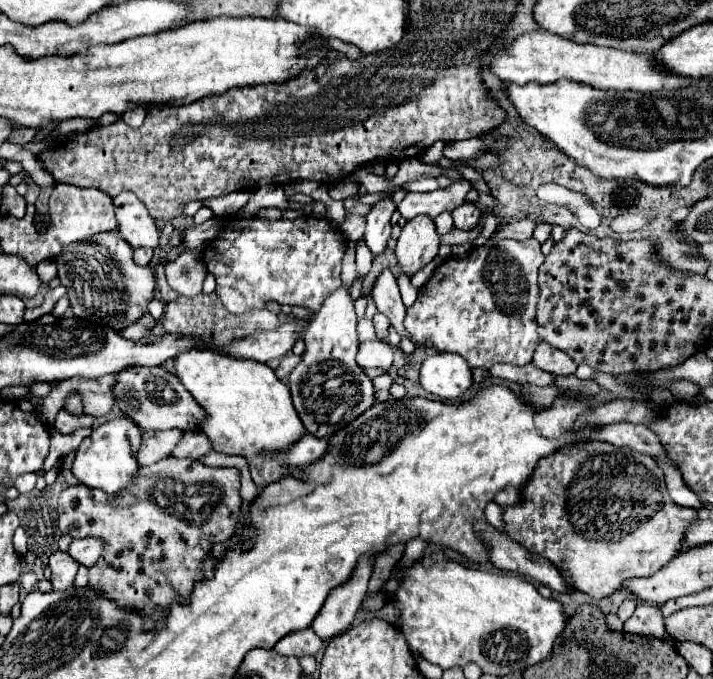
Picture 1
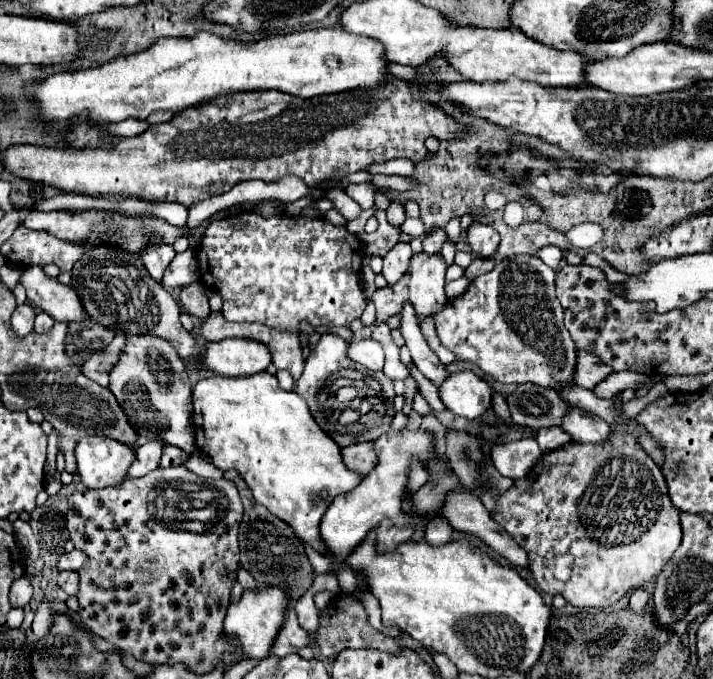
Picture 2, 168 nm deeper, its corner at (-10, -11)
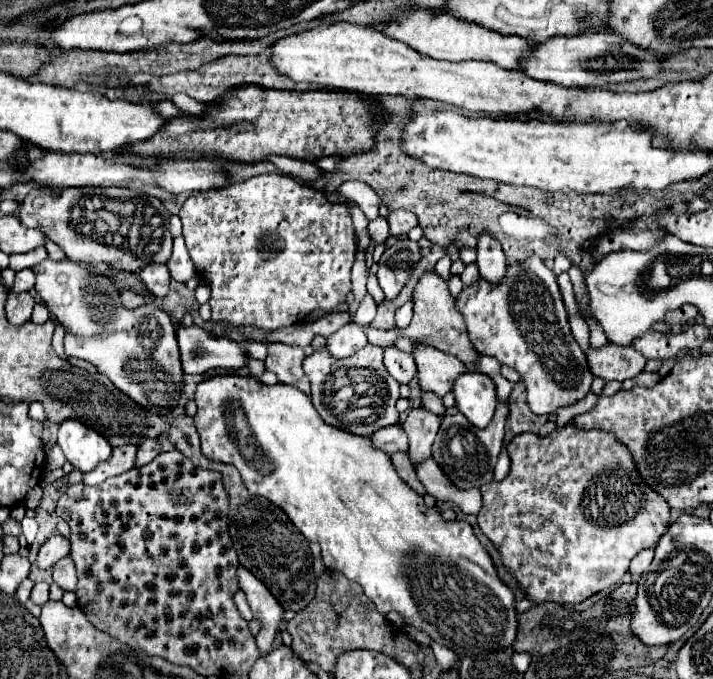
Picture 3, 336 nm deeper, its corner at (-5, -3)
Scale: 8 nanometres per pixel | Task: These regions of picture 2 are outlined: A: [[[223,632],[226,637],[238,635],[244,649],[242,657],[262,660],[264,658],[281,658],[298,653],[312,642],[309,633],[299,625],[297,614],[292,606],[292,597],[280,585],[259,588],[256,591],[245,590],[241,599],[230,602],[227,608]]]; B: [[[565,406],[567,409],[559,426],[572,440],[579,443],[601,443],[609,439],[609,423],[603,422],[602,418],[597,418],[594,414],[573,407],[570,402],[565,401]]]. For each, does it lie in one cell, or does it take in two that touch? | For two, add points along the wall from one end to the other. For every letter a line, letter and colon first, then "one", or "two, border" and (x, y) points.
A: two, border (291, 605), (287, 608), (284, 620), (274, 636), (268, 656)
B: one

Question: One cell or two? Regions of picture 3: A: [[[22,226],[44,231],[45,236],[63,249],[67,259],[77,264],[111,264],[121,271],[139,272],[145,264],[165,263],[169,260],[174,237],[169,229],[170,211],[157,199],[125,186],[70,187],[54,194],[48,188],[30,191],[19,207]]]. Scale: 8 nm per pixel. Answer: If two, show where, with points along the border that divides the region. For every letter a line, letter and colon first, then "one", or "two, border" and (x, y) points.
A: one

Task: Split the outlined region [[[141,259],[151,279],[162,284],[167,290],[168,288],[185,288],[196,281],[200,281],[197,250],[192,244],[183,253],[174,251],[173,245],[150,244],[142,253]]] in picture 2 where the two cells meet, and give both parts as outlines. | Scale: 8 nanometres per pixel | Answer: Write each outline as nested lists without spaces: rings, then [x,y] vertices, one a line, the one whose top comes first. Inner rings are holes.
[[[150,244],[144,250],[141,259],[151,279],[162,284],[165,271],[170,266],[170,262],[174,260],[176,253],[173,245],[165,244]]]
[[[190,245],[183,253],[176,253],[174,260],[165,271],[162,285],[168,288],[185,288],[188,285],[200,281],[198,268],[197,250],[194,245]]]

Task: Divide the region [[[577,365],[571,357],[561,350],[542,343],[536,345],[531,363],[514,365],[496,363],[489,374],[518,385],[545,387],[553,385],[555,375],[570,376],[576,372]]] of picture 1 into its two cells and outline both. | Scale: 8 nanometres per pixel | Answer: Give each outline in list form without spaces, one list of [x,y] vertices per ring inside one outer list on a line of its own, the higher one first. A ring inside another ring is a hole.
[[[541,341],[536,345],[531,364],[544,372],[565,377],[574,374],[577,368],[576,363],[565,352],[556,350]]]
[[[496,363],[489,369],[489,374],[502,378],[518,385],[534,385],[545,387],[553,385],[555,375],[535,368],[534,364],[514,365],[509,363]]]

